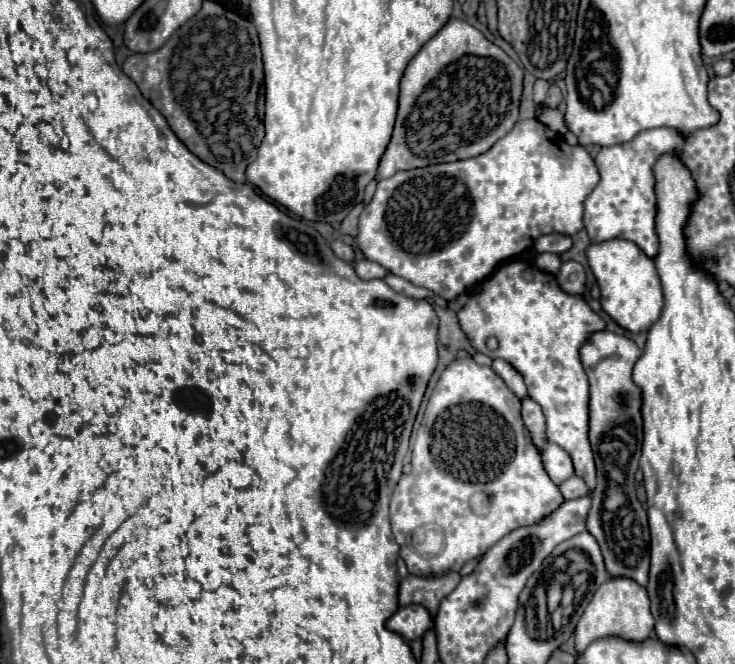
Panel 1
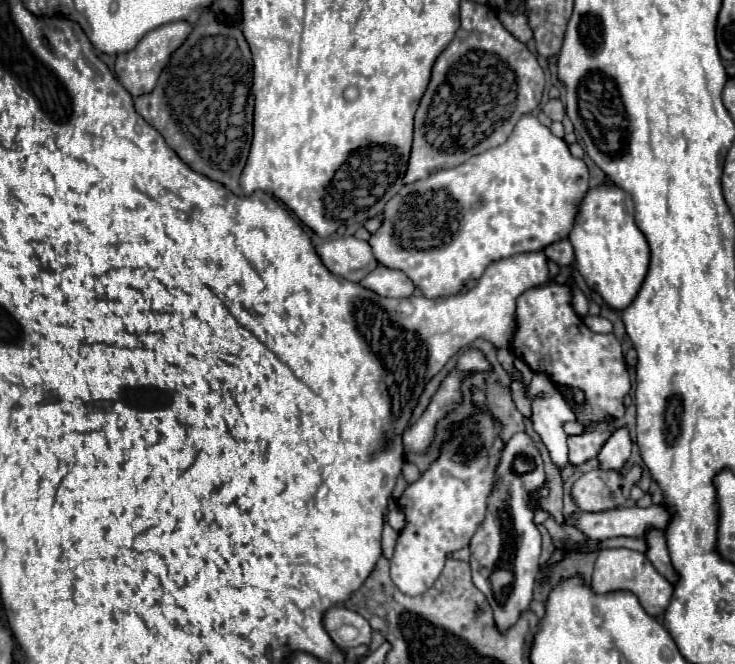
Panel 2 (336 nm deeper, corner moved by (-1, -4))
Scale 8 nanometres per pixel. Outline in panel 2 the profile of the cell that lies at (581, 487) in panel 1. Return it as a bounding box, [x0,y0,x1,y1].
[573,464,643,512]

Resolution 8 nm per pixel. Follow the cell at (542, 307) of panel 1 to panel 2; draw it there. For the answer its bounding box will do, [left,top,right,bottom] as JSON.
[511,282,631,466]

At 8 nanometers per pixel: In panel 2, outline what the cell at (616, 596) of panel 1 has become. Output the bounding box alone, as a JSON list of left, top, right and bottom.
[591,548,673,616]

